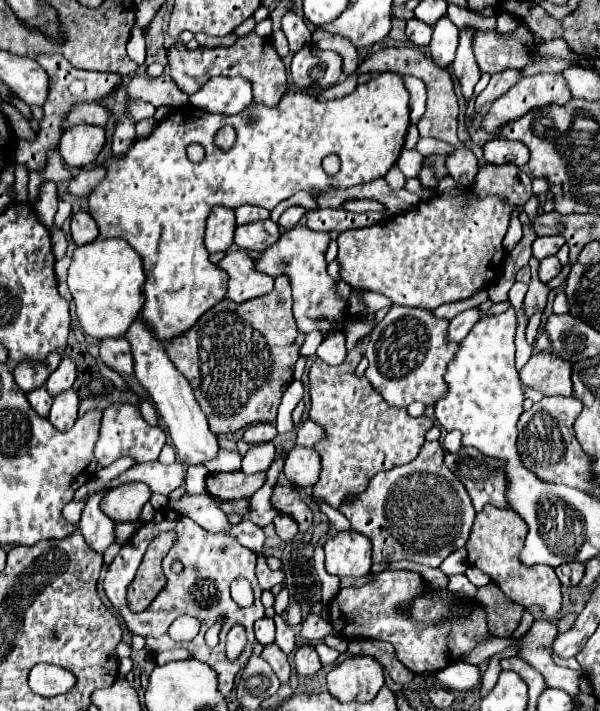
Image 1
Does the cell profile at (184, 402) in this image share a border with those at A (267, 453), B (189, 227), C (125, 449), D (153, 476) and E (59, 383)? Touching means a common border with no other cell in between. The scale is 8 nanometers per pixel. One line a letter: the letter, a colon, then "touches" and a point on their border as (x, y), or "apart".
A: apart
B: touches (151, 331)
C: touches (166, 433)
D: touches (181, 462)
E: apart

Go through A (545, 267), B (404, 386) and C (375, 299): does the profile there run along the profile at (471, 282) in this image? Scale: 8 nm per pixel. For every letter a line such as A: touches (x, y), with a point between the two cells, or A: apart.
A: apart
B: touches (414, 306)
C: touches (378, 293)

